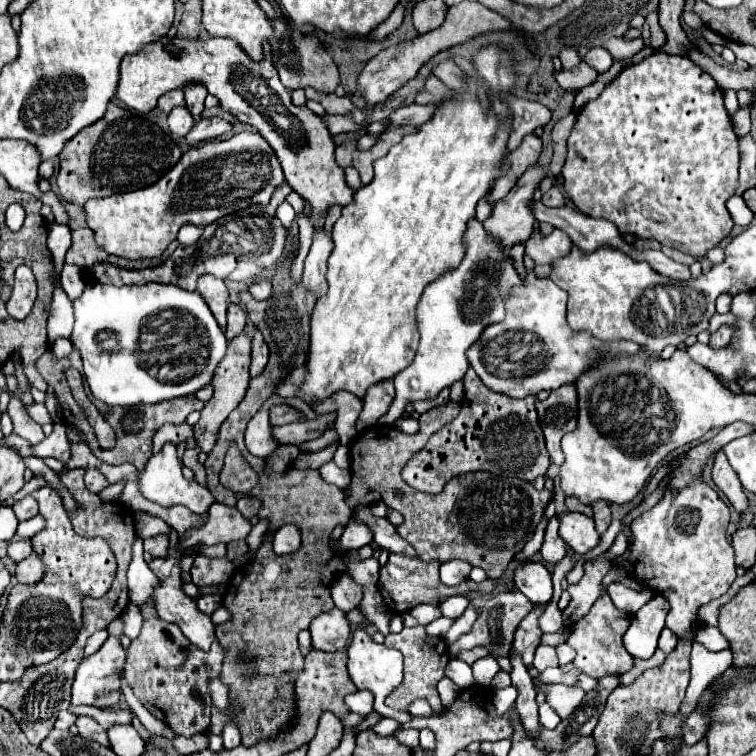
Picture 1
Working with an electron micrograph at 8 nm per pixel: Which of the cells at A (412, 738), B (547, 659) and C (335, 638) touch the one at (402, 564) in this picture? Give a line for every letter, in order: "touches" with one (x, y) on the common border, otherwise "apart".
A: apart
B: apart
C: apart

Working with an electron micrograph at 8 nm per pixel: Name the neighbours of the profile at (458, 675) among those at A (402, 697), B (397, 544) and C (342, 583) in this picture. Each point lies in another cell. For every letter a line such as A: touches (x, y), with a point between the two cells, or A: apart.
A: touches (445, 666)
B: apart
C: apart

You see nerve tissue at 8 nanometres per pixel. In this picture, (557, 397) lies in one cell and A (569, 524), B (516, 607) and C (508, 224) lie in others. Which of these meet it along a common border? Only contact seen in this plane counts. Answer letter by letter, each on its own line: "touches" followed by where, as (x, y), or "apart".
A: apart
B: apart
C: apart

